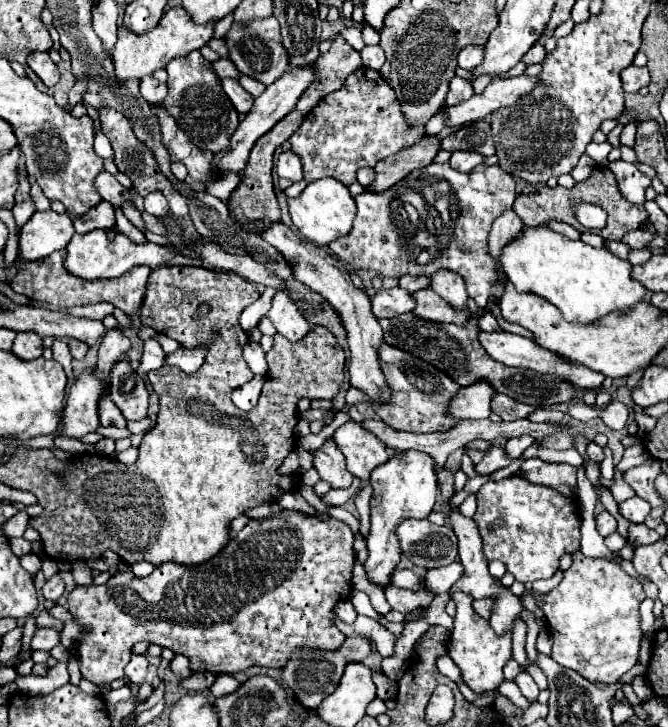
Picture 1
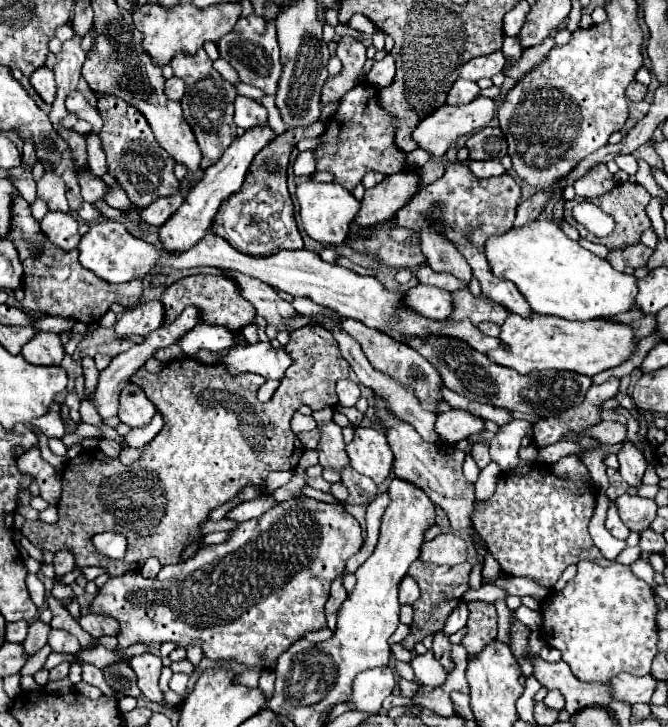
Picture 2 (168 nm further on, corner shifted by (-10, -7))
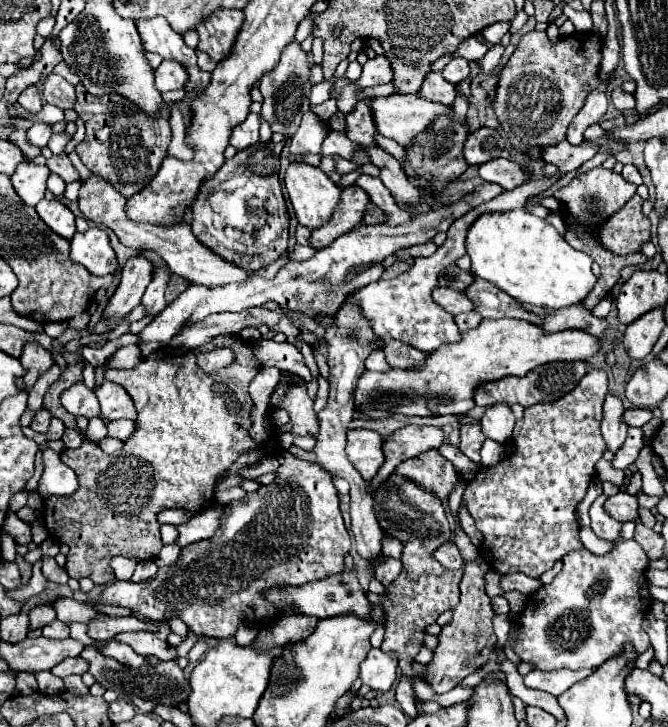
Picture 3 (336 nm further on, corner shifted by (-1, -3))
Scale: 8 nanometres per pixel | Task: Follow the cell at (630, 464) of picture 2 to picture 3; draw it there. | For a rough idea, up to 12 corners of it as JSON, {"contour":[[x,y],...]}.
{"contour":[[609,391],[601,433],[613,453],[625,443],[621,399]]}

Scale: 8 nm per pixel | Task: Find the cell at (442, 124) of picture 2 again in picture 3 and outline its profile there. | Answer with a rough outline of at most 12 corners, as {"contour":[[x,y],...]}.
{"contour":[[419,95],[369,97],[383,137],[409,145],[449,107]]}

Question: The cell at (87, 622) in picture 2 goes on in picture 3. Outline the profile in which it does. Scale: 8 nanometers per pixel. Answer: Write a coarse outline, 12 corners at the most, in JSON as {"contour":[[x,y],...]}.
{"contour":[[99,615],[87,635],[109,641],[121,631],[159,631],[159,623],[135,615]]}

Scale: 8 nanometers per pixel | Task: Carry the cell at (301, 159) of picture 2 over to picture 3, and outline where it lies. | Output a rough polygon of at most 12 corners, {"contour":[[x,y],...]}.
{"contour":[[305,113],[291,137],[291,153],[319,153],[329,131]]}

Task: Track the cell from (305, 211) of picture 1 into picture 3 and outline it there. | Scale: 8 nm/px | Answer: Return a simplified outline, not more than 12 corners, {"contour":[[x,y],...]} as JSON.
{"contour":[[291,163],[285,187],[301,225],[325,225],[341,189],[319,169]]}

